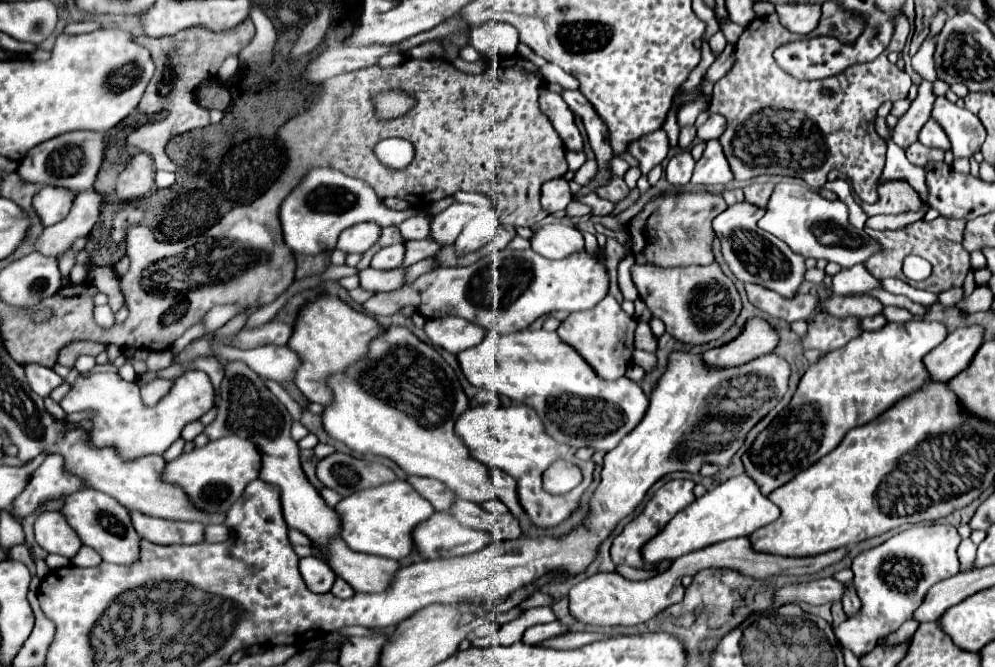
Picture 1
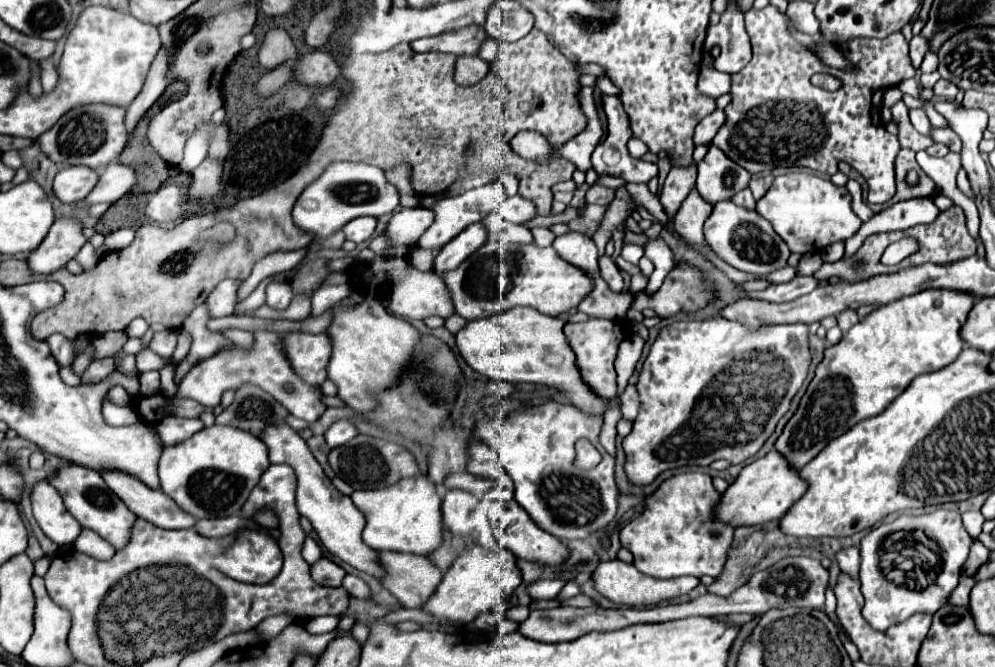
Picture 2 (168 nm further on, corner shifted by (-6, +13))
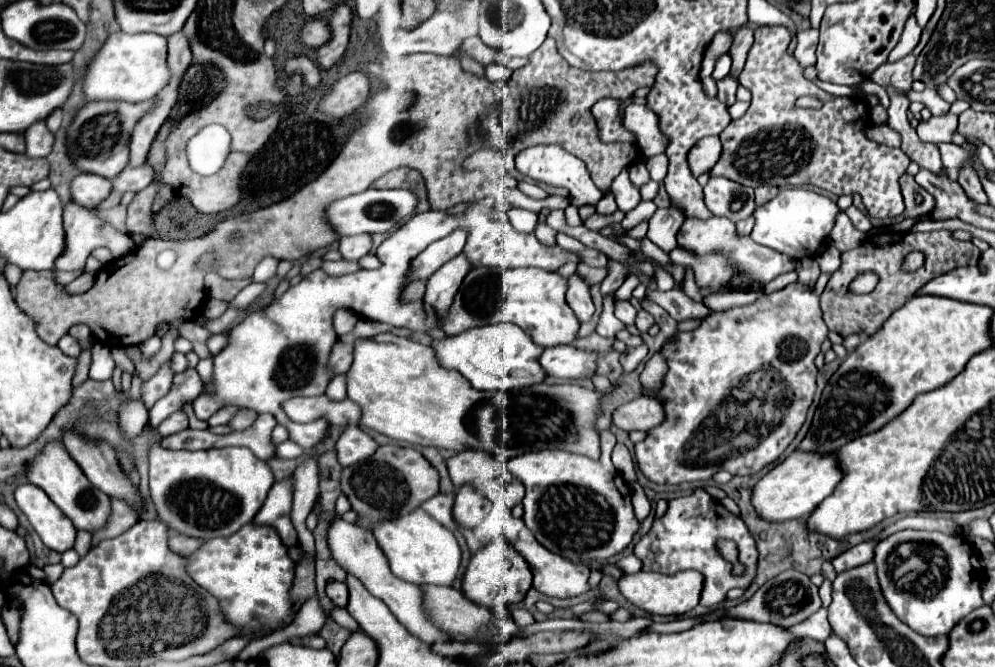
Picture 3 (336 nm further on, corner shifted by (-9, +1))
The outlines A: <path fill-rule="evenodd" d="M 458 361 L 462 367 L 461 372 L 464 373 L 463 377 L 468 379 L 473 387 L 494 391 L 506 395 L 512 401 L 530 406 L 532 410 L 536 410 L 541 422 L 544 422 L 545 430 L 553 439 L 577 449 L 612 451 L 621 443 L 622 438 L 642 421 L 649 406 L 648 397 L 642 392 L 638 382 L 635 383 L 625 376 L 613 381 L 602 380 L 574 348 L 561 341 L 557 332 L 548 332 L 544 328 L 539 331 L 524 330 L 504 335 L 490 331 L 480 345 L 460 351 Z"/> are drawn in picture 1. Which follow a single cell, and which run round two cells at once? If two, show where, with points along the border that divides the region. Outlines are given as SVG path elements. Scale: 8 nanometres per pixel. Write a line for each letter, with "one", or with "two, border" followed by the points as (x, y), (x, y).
A: one

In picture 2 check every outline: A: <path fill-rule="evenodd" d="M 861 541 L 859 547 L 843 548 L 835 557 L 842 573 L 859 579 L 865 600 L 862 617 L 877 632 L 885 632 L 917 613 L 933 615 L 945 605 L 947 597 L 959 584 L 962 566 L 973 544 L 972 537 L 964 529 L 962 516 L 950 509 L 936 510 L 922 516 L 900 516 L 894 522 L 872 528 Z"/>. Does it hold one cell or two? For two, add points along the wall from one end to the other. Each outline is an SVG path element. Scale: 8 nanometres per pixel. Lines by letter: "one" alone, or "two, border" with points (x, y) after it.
A: two, border (859, 547), (859, 563), (859, 578)

